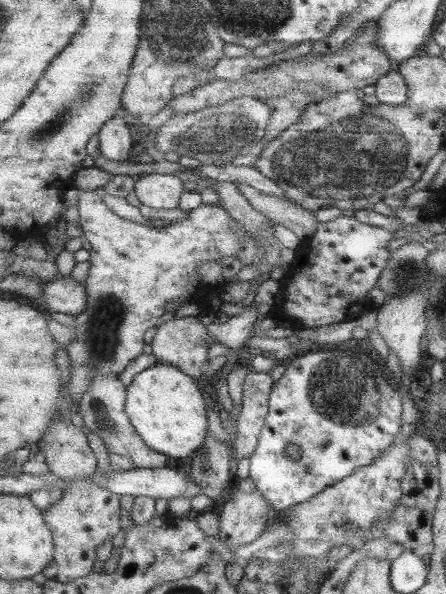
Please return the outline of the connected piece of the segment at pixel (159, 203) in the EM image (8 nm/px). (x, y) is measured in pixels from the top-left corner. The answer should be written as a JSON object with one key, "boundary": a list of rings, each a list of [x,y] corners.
{"boundary":[[[146,174],[137,181],[135,191],[139,201],[154,209],[178,208],[185,192],[184,180],[176,174]]]}

